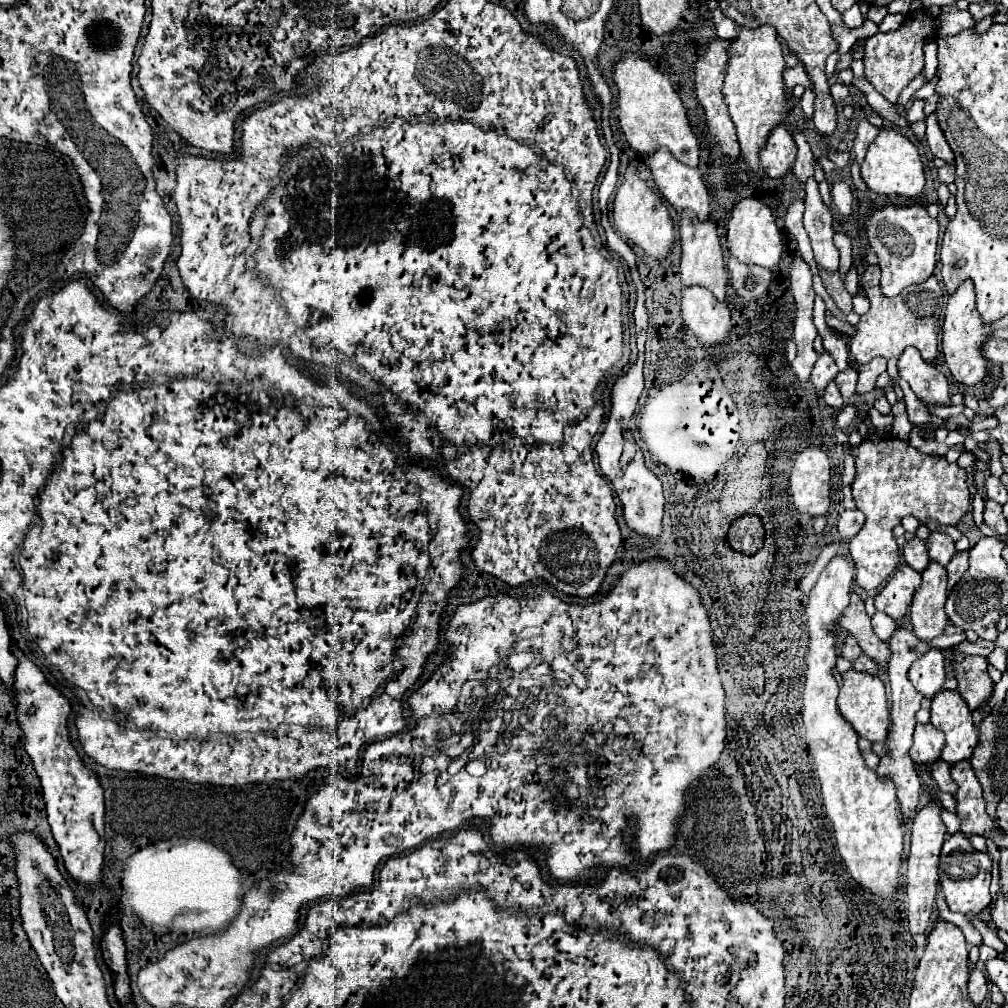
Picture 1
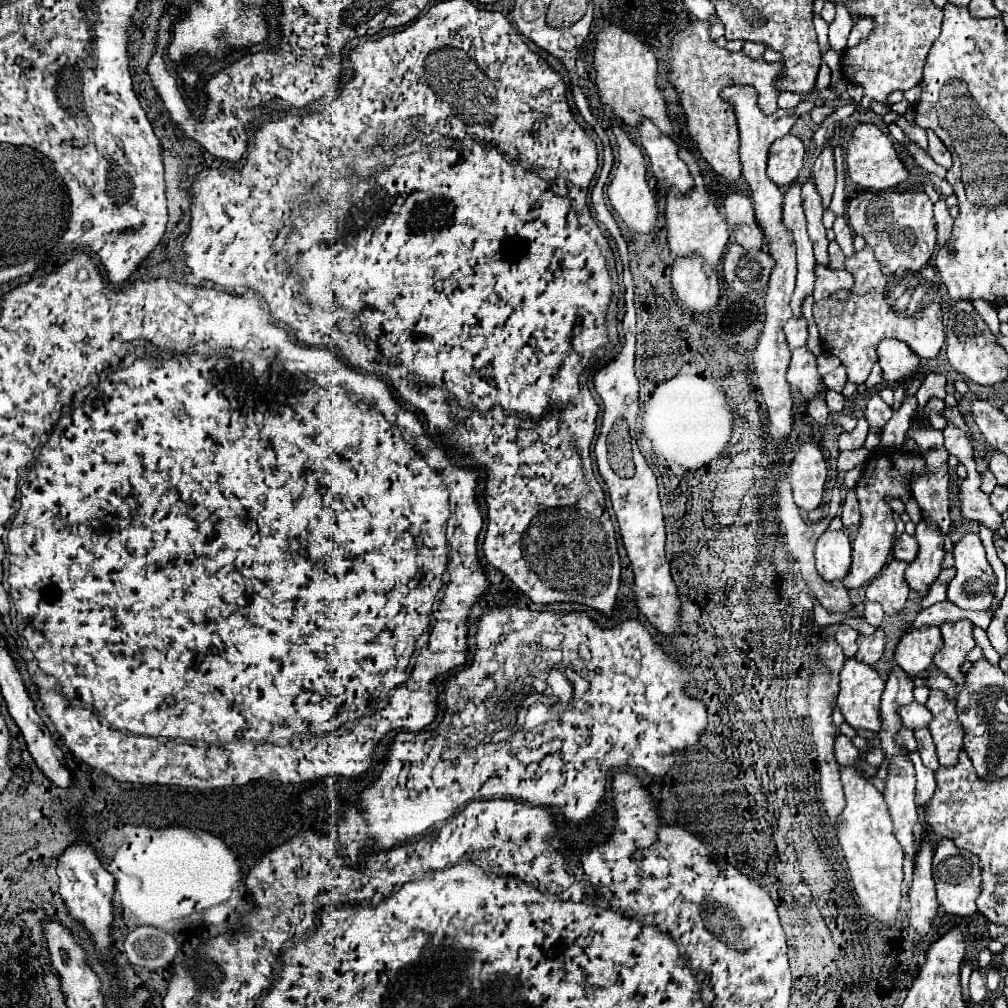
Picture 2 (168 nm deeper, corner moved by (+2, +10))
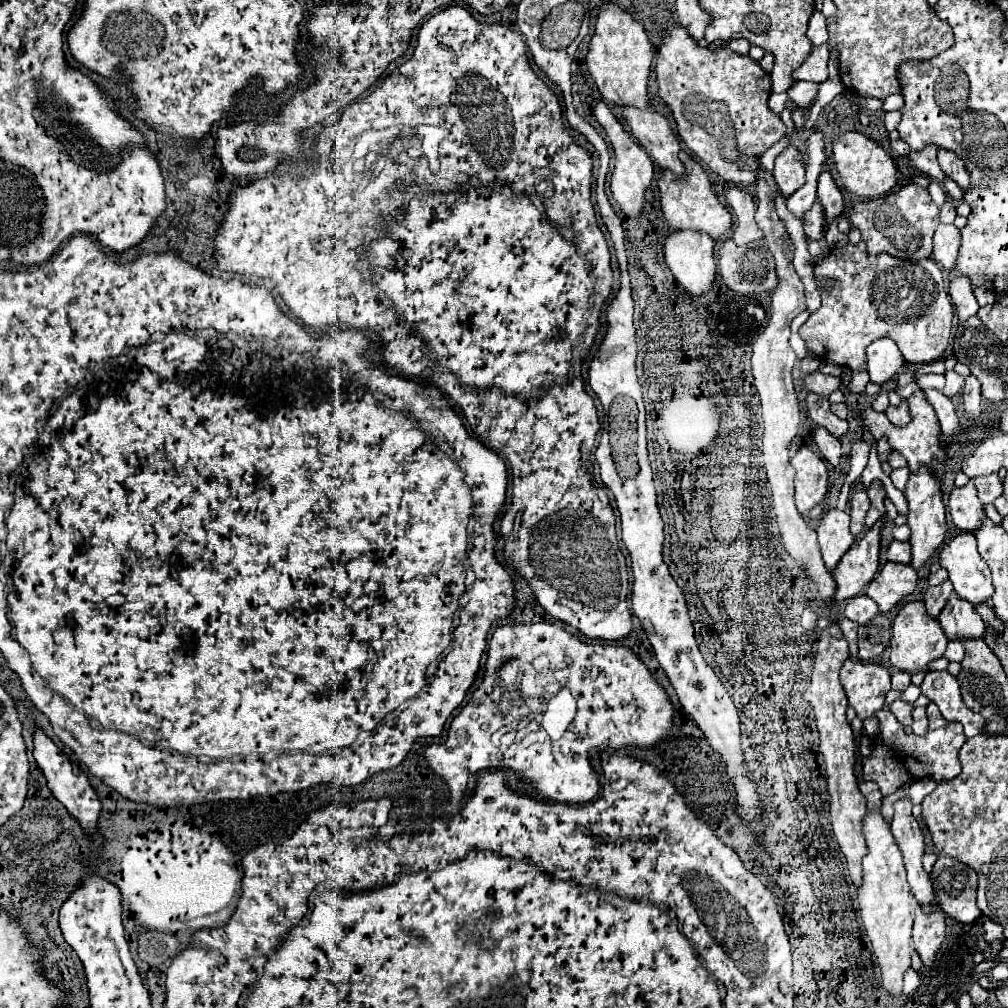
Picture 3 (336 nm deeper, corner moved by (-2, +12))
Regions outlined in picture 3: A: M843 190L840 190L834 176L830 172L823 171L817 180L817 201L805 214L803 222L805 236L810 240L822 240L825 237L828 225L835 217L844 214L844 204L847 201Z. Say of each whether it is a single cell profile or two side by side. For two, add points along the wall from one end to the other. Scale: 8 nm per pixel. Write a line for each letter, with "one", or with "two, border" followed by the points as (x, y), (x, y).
A: two, border (817, 201), (823, 207), (827, 226)

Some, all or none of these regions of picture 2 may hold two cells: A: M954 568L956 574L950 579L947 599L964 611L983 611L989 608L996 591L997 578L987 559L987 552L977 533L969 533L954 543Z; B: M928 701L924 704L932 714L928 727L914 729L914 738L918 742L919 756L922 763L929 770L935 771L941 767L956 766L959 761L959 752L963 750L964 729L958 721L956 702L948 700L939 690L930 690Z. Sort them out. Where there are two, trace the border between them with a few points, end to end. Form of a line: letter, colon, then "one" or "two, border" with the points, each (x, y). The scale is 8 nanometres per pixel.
A: one
B: two, border (928, 727), (934, 747), (940, 767)

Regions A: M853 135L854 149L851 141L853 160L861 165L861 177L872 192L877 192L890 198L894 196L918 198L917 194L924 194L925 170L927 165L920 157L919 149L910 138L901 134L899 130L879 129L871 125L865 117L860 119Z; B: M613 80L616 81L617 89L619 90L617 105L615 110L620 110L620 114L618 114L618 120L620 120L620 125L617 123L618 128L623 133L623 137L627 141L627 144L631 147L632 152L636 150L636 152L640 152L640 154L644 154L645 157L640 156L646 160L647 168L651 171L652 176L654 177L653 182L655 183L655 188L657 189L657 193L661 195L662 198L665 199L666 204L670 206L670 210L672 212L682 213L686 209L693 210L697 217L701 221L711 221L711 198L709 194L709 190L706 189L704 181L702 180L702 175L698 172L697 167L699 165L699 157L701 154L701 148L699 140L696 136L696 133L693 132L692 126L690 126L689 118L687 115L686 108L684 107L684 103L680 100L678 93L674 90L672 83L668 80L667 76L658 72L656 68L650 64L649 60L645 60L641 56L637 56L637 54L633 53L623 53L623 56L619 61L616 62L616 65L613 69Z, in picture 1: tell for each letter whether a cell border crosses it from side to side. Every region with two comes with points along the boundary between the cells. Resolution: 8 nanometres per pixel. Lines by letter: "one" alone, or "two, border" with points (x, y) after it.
A: two, border (879, 129), (867, 146), (861, 164)
B: two, border (646, 158), (659, 147), (664, 146), (679, 161), (696, 169)

